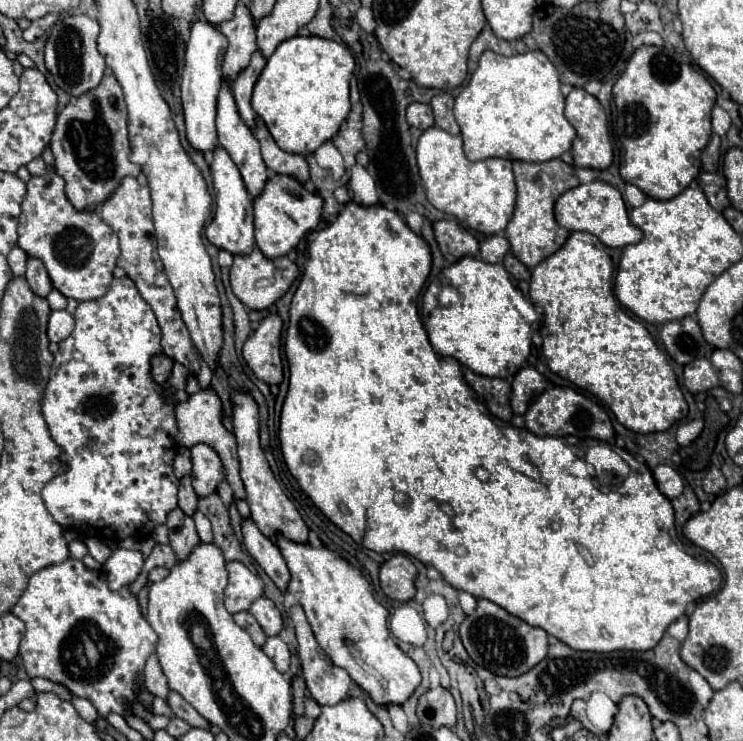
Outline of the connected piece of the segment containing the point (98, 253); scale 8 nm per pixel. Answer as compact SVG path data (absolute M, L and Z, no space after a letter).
M57 173L29 179L19 215L17 245L27 255L43 261L53 287L67 299L93 301L103 297L113 281L113 269L119 257L119 239L95 211L75 211L67 201L63 187L63 179Z

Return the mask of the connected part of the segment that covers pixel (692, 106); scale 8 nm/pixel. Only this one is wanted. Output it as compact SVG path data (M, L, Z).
M641 45L613 85L612 94L617 107L615 137L625 147L621 177L653 199L679 195L701 171L699 157L711 137L715 89L689 63L675 61L663 47Z

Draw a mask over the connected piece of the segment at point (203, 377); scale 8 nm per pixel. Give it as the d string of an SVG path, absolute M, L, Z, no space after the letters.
M195 350L195 353L196 353L197 357L199 358L199 360L201 361L201 362L200 362L201 367L200 367L199 373L197 374L197 380L199 380L199 385L200 385L201 389L207 389L208 386L210 385L210 382L211 382L213 373L212 373L212 371L209 369L208 365L207 365L204 361L202 361L202 360L200 359L199 354L197 353L196 350Z

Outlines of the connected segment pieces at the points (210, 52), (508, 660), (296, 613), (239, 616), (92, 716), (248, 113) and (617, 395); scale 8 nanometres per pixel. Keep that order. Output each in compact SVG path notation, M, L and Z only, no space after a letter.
M199 19L191 25L191 37L185 53L185 69L181 77L181 101L183 101L183 116L187 127L187 141L193 149L207 153L217 147L215 133L215 109L217 95L221 89L221 65L227 51L227 39L219 33L217 27L209 25L205 19Z
M479 599L477 609L473 613L473 621L467 623L467 619L461 623L461 641L471 655L471 659L493 671L495 675L507 675L517 677L525 671L529 671L533 665L537 665L547 655L547 633L541 627L531 627L523 619L507 613L503 607L495 605L493 601Z
M293 605L291 607L291 621L293 621L293 627L295 627L295 635L297 635L297 655L299 655L299 661L301 661L301 669L303 669L303 679L305 679L305 685L311 693L311 697L319 703L319 705L337 705L341 701L345 701L349 695L349 685L351 685L351 677L345 669L339 669L333 665L333 661L325 655L325 651L317 645L315 637L313 637L313 631L307 623L307 617L303 613L303 607L301 605Z
M239 611L239 613L233 615L233 619L235 619L235 623L237 623L239 627L243 627L243 629L251 635L251 639L253 639L253 643L255 643L257 647L261 647L261 645L265 643L267 635L263 633L261 625L255 621L255 617L253 617L249 611Z
M71 693L71 703L73 703L73 707L77 709L77 713L85 719L85 721L95 721L97 719L97 711L95 711L95 707L91 705L91 701L87 701L87 699L81 699L81 697L77 697L77 695L73 695Z
M255 51L253 57L251 57L249 67L239 73L239 77L235 79L235 83L231 87L233 97L235 97L235 103L237 103L237 109L239 109L239 115L247 123L247 127L251 131L255 131L255 117L257 117L255 111L251 109L251 95L253 95L253 87L255 87L259 75L261 75L265 63L267 61L261 57L261 53Z
M571 233L559 251L543 259L531 277L529 299L543 309L543 355L547 365L559 377L575 383L579 389L591 393L605 403L621 425L635 433L667 431L673 423L687 417L687 403L679 389L677 377L667 361L665 351L653 341L649 331L623 311L613 295L613 263L605 245L591 233Z

